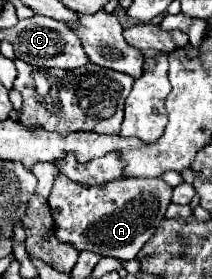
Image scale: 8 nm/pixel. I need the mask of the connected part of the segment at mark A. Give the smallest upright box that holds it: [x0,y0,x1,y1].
[48,175,172,261]

